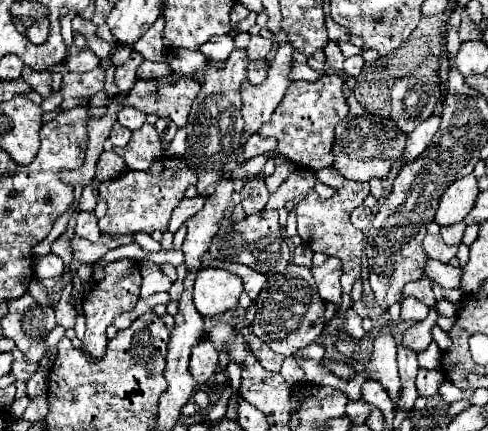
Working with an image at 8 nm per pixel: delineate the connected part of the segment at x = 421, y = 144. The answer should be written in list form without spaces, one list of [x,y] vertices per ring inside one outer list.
[[[433,114],[417,124],[417,128],[407,138],[407,158],[403,158],[403,164],[415,160],[427,148],[427,144],[431,142],[431,138],[439,128],[439,122],[441,122],[441,116]]]

